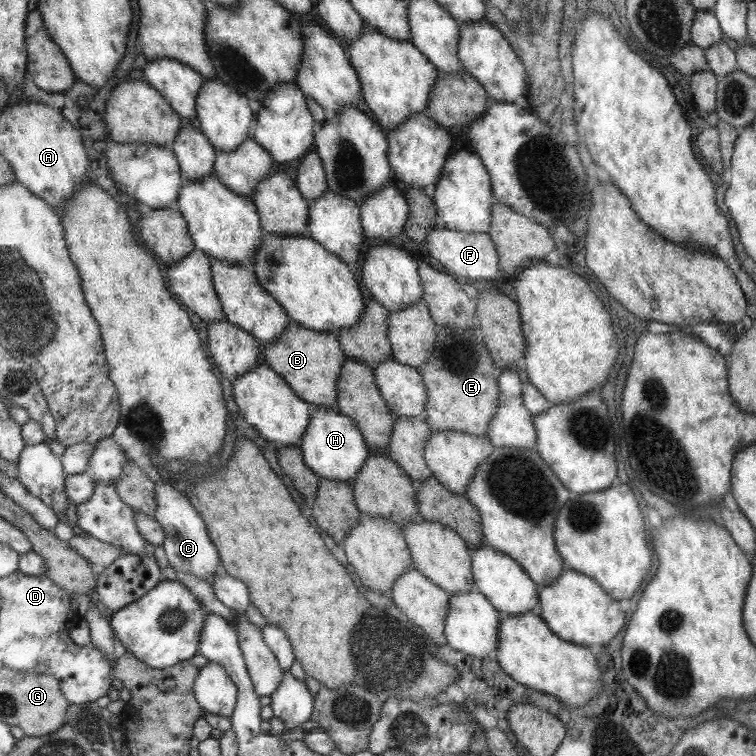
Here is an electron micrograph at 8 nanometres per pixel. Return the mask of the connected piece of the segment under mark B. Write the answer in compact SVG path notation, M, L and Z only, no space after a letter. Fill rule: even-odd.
M293 321L284 330L282 336L275 337L275 341L267 343L263 347L263 360L267 366L272 367L290 386L300 399L306 400L310 406L321 405L331 407L338 400L338 378L342 372L342 366L346 362L346 356L338 342L337 335L327 332L307 330Z

